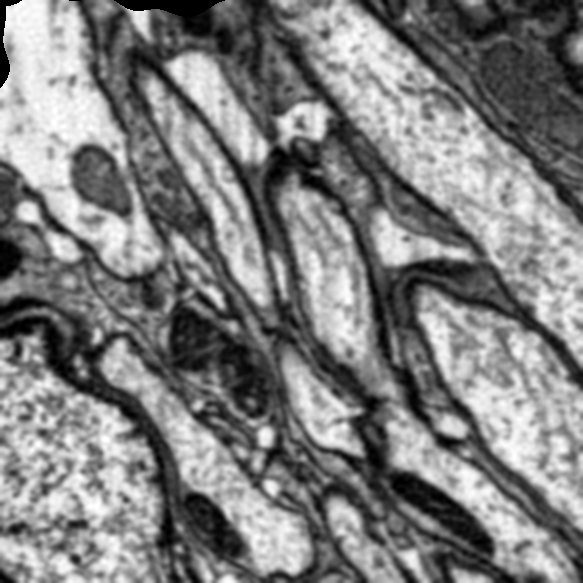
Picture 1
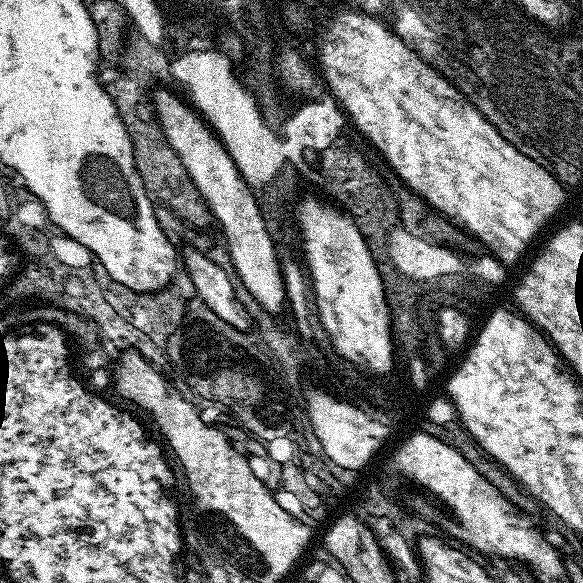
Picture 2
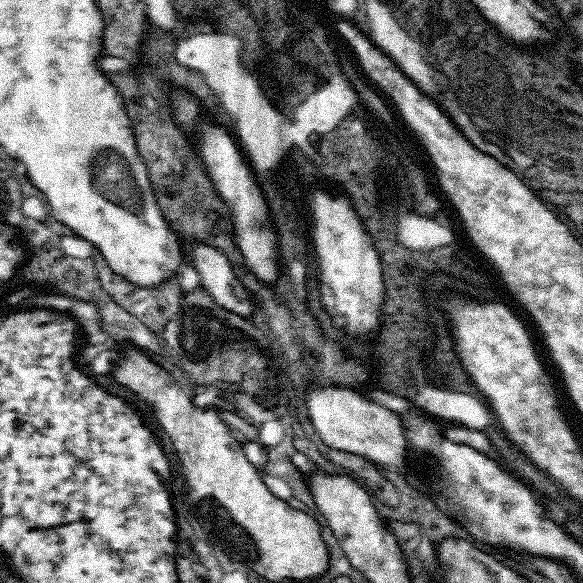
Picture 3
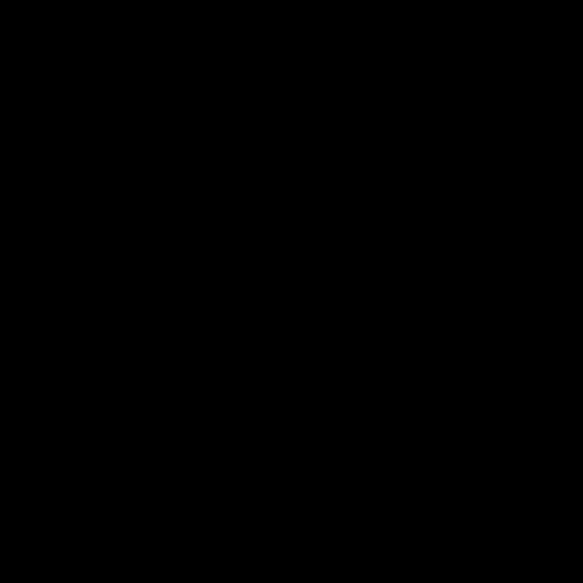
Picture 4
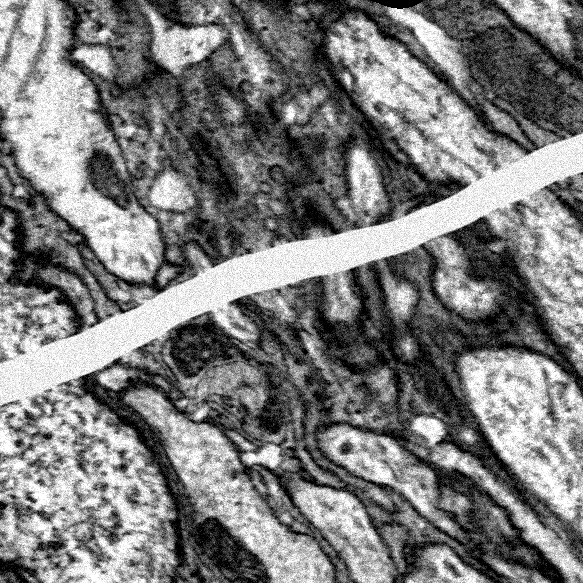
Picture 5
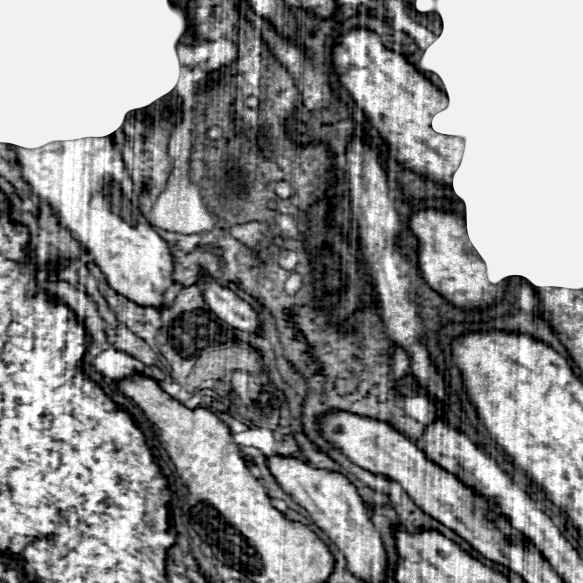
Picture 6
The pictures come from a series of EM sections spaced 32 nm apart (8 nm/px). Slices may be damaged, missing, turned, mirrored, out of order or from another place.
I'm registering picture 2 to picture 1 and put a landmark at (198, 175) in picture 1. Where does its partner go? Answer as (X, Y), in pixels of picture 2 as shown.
(208, 183)

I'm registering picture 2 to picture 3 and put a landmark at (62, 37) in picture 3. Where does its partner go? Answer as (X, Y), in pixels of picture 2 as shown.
(55, 47)

